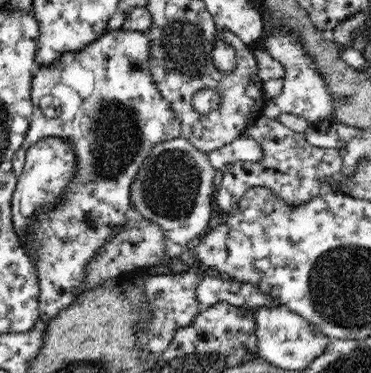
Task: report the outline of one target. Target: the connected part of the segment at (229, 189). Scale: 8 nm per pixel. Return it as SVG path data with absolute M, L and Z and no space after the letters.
M261 116L249 121L243 136L256 140L261 148L261 157L255 162L235 161L225 167L216 197L217 206L223 215L235 210L243 193L253 187L273 189L275 195L279 195L287 205L302 205L322 193L329 192L327 180L337 177L342 167L341 155L337 149L309 145L303 133L287 128L277 119Z

